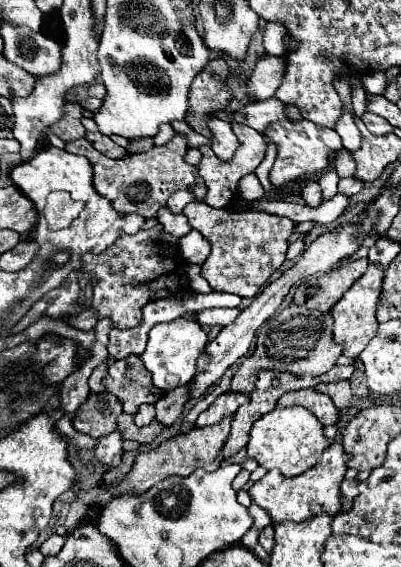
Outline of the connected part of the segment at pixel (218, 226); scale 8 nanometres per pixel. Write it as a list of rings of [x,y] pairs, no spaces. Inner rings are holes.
[[[189,203],[183,213],[189,225],[201,231],[211,241],[211,255],[201,267],[201,275],[207,279],[213,291],[235,293],[239,297],[255,297],[269,281],[271,273],[285,261],[287,239],[293,233],[293,221],[287,217],[267,215],[259,211],[229,211],[215,209],[207,203]]]

